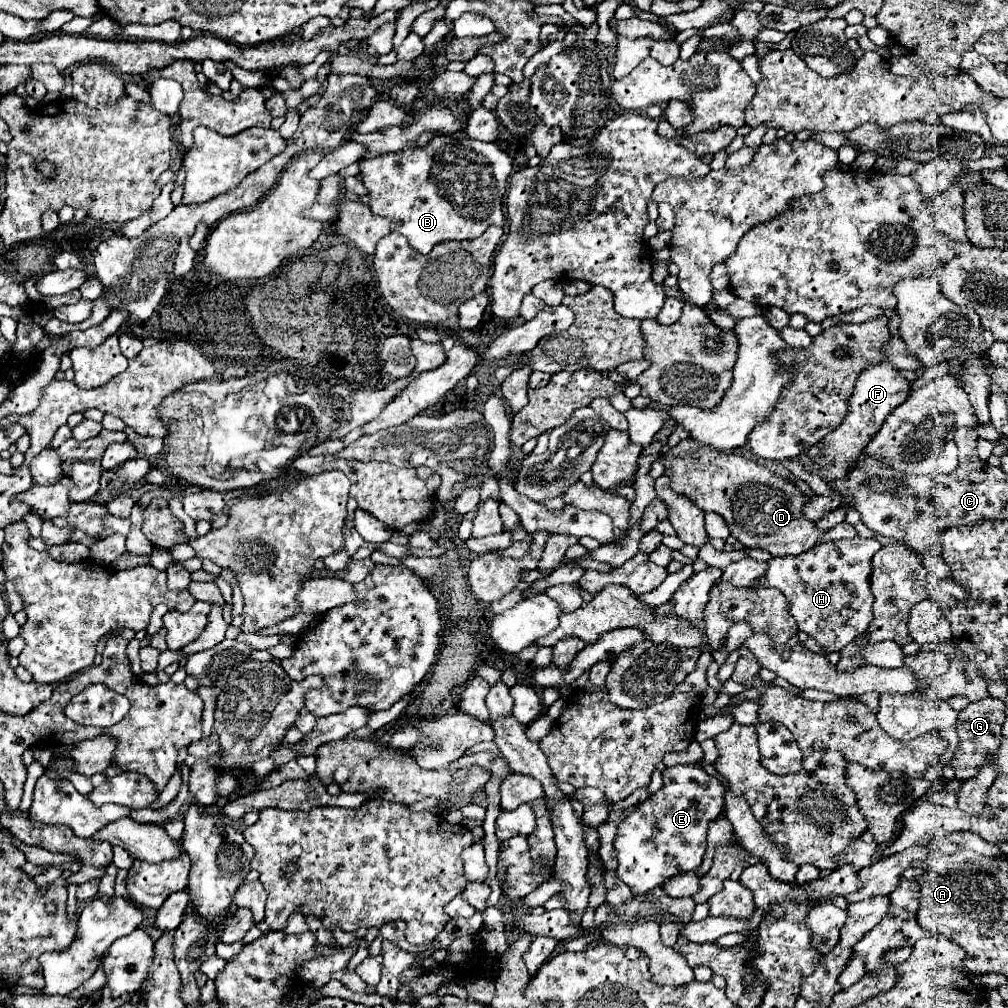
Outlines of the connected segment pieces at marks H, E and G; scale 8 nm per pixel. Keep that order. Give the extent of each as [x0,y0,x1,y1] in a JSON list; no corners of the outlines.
[[758,538,882,652],[614,764,724,894],[948,698,1004,768]]

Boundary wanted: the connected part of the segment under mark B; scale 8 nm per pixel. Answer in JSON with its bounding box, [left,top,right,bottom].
[360,136,512,254]

